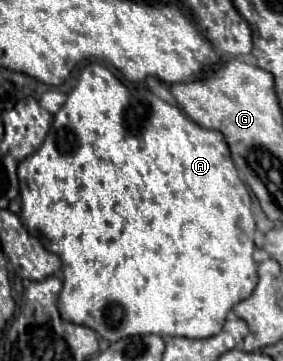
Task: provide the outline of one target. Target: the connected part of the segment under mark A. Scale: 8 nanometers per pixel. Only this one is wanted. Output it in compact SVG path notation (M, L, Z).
M88 64L82 70L76 88L66 98L66 104L60 108L58 114L54 114L54 122L44 144L18 166L18 182L22 198L22 224L32 236L40 234L44 240L48 240L42 242L44 248L50 248L50 252L54 252L62 260L63 287L58 298L60 316L66 322L86 324L88 328L94 328L94 332L98 332L98 336L102 336L110 344L122 340L122 336L142 334L186 338L216 336L224 326L228 310L246 296L250 296L258 282L256 262L252 260L254 220L250 214L250 192L238 178L236 166L230 158L230 150L222 134L198 126L178 106L160 100L150 90L132 92L102 64Z

